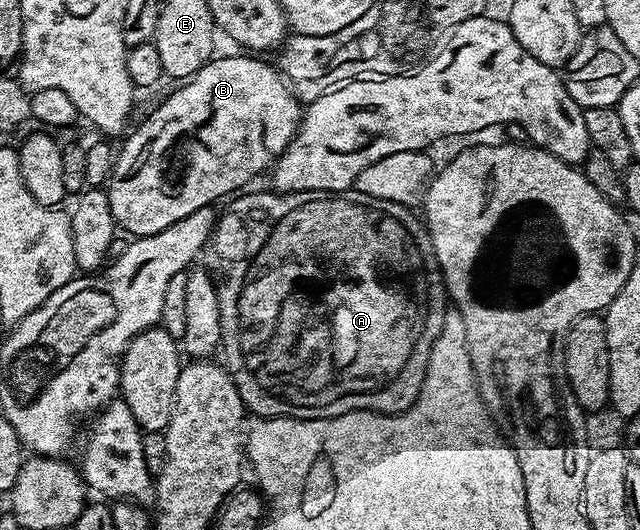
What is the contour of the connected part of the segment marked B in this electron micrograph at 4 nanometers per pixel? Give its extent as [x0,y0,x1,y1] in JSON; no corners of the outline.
[107,55,303,238]

